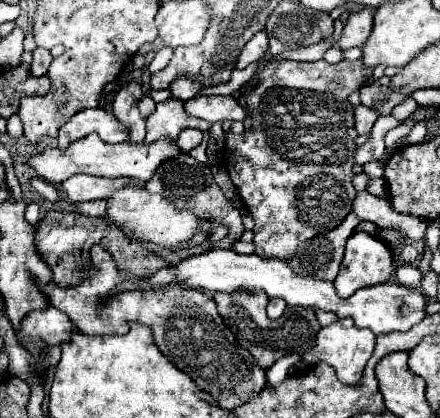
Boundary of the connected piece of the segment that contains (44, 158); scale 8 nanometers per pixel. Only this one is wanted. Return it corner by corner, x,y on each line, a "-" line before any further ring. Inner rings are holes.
87,135
85,139
73,141
67,149
59,149
59,147
47,147
41,153
35,153
27,159
27,165
37,173
37,177
41,177
43,181
49,183
61,183
65,179
69,179
75,173
87,173
87,175
95,175
95,177
133,177
139,181
149,181
149,177
153,175
153,171
157,169
157,165
165,159
177,157
179,149
173,141
161,139
157,143
145,145
145,143
137,143
137,145
129,145
129,143
105,143
101,141
97,135

